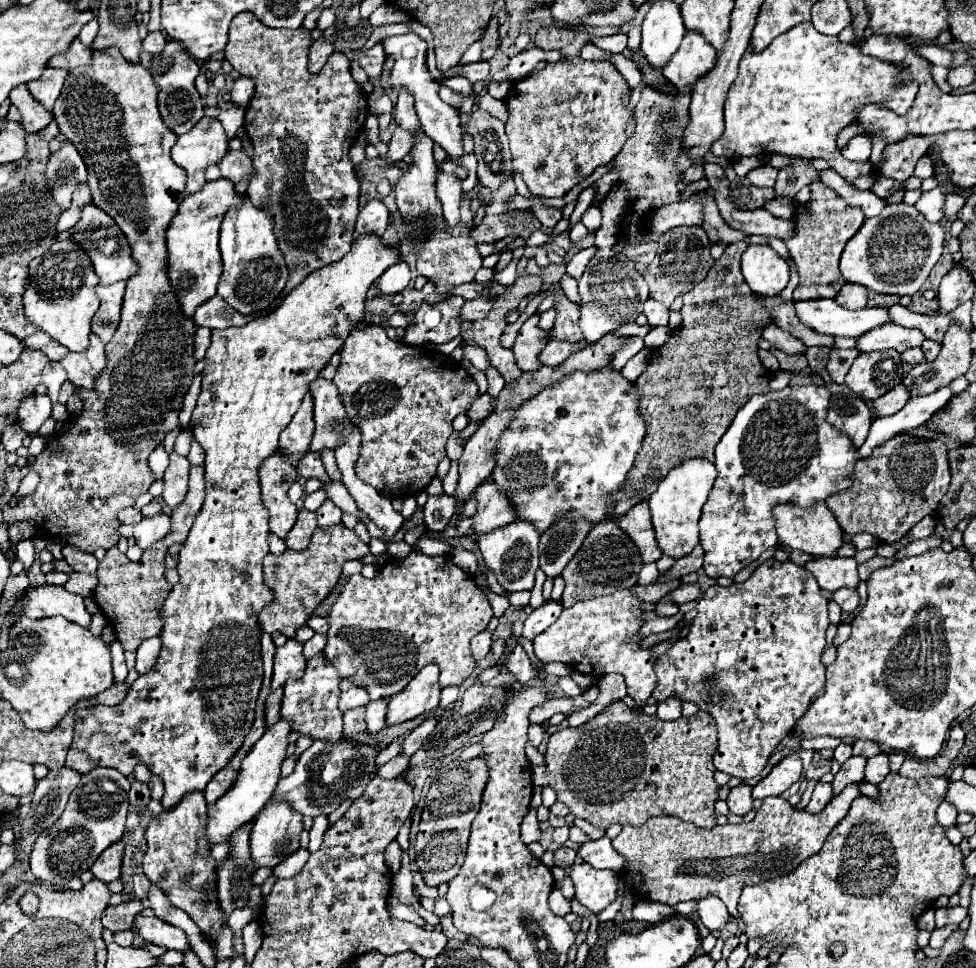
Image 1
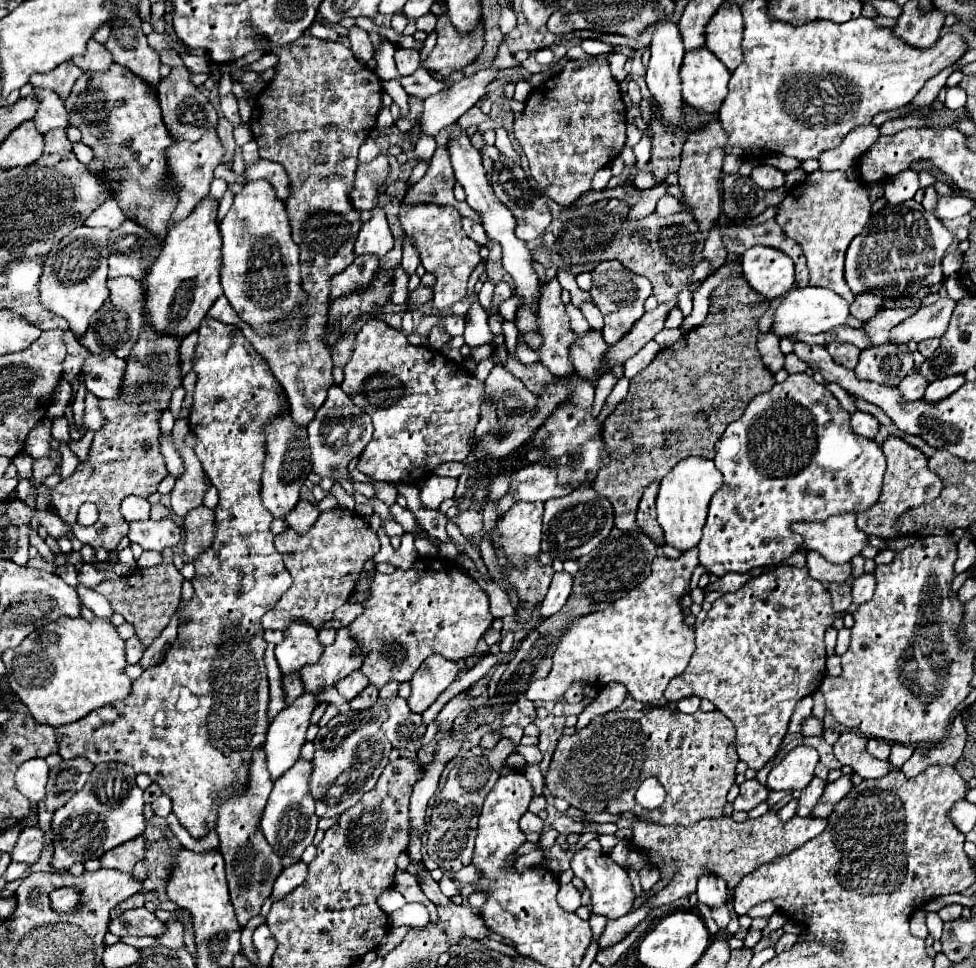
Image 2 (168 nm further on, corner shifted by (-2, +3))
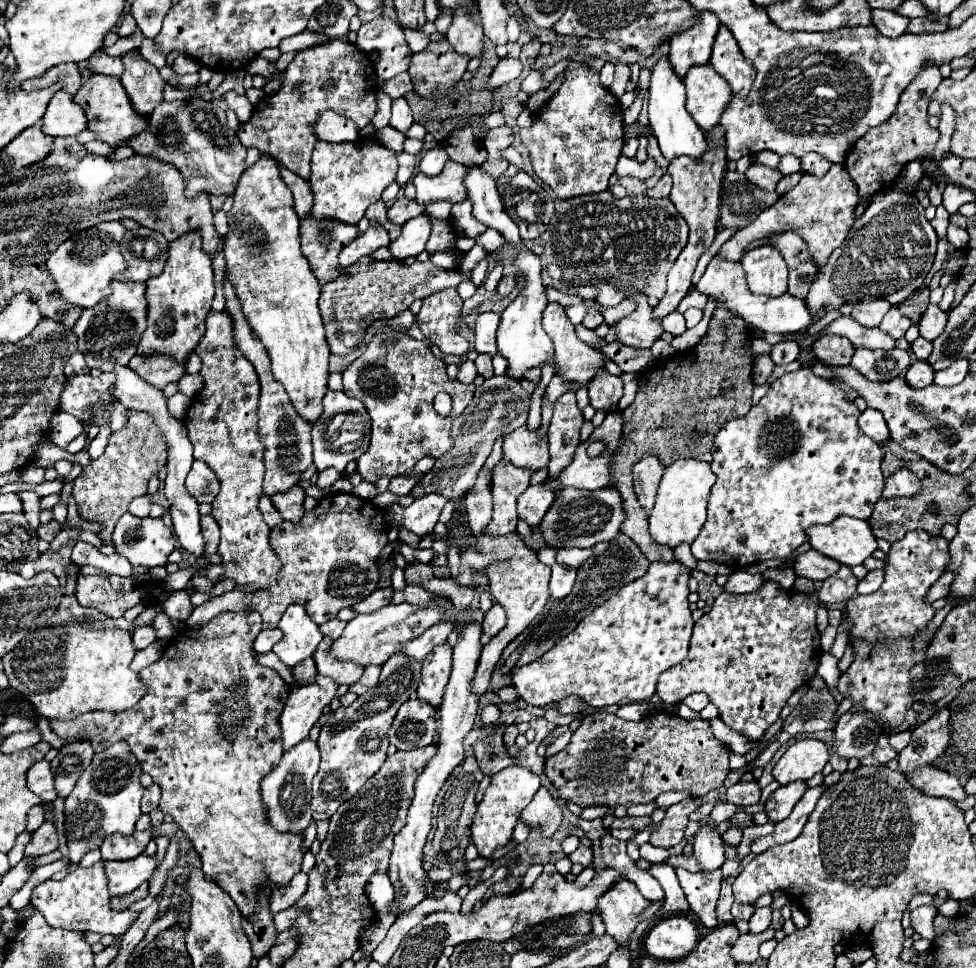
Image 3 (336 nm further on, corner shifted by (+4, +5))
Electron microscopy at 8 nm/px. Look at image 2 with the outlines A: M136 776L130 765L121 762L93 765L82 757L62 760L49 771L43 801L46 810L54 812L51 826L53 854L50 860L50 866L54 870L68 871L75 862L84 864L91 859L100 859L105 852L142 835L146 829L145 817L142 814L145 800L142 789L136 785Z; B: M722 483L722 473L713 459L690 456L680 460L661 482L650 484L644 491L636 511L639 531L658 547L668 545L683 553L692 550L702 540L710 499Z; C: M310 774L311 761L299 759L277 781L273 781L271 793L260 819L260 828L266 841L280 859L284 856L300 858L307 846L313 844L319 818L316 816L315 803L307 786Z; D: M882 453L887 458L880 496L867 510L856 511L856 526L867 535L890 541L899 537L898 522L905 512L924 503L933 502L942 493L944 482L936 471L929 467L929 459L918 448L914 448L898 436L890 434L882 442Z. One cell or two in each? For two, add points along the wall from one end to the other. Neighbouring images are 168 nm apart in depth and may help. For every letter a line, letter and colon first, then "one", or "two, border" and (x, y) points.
A: two, border (94, 765), (81, 788), (54, 812)
B: two, border (659, 483), (654, 507), (656, 519), (662, 530), (665, 544)
C: one
D: one

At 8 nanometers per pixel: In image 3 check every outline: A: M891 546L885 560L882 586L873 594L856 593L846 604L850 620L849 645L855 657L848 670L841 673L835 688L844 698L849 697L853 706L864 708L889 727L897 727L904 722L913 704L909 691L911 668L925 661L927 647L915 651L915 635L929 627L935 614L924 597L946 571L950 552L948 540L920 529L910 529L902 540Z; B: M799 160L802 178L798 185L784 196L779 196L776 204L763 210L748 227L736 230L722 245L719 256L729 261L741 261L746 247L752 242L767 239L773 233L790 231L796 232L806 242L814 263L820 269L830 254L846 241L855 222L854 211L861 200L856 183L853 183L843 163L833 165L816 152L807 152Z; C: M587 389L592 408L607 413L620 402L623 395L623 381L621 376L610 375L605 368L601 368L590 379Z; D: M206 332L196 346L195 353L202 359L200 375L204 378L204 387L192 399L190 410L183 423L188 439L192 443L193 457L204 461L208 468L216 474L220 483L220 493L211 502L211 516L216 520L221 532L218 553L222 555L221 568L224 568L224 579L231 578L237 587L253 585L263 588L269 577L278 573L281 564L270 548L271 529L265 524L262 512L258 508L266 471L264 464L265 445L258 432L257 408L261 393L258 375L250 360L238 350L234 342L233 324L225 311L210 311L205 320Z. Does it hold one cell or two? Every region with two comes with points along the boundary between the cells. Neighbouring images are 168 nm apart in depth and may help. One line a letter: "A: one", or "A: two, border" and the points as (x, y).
A: one
B: two, border (832, 164), (826, 173), (818, 178), (810, 174), (802, 175)
C: one
D: one

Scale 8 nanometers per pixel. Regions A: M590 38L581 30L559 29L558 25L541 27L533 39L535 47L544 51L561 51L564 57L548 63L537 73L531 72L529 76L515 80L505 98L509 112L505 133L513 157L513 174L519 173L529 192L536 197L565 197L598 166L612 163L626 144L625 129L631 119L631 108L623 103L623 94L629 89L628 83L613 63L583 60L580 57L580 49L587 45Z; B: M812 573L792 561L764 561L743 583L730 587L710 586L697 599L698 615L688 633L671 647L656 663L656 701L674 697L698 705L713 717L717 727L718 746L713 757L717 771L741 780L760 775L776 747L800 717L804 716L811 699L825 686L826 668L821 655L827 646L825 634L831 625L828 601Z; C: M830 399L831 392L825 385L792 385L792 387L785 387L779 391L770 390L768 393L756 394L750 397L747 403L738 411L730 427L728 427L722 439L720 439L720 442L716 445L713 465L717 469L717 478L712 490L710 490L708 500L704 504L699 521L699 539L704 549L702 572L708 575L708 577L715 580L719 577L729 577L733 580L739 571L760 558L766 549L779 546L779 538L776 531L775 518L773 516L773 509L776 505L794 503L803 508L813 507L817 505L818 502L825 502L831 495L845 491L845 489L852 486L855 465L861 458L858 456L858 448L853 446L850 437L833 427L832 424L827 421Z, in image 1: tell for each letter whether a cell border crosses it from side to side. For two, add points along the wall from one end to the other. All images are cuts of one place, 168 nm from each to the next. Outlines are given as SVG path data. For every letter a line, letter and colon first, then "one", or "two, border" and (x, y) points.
A: one
B: one
C: one

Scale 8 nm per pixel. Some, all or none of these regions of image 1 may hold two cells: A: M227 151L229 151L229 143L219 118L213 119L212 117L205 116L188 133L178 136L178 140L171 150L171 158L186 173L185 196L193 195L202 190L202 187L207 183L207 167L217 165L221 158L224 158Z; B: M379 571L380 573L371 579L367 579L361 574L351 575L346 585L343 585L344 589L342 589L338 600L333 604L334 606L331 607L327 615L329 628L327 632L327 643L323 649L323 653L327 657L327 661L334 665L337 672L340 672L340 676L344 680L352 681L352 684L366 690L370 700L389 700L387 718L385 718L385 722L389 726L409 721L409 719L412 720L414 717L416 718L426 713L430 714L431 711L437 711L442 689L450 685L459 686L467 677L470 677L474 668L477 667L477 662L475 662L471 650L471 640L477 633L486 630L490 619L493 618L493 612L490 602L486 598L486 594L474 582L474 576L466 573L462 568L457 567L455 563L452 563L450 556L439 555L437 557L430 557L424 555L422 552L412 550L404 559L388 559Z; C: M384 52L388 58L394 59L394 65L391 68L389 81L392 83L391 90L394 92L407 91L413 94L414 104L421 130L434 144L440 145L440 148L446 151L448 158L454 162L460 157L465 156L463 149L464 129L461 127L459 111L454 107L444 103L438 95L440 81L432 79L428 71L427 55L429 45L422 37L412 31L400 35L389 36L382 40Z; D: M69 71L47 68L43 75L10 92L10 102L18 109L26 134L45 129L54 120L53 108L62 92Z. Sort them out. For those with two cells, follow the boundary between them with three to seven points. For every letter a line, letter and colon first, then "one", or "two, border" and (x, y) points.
A: one
B: two, border (442, 688), (438, 680), (439, 669), (435, 664), (429, 663), (388, 699)
C: one
D: two, border (27, 84), (29, 93), (41, 105), (52, 110)

